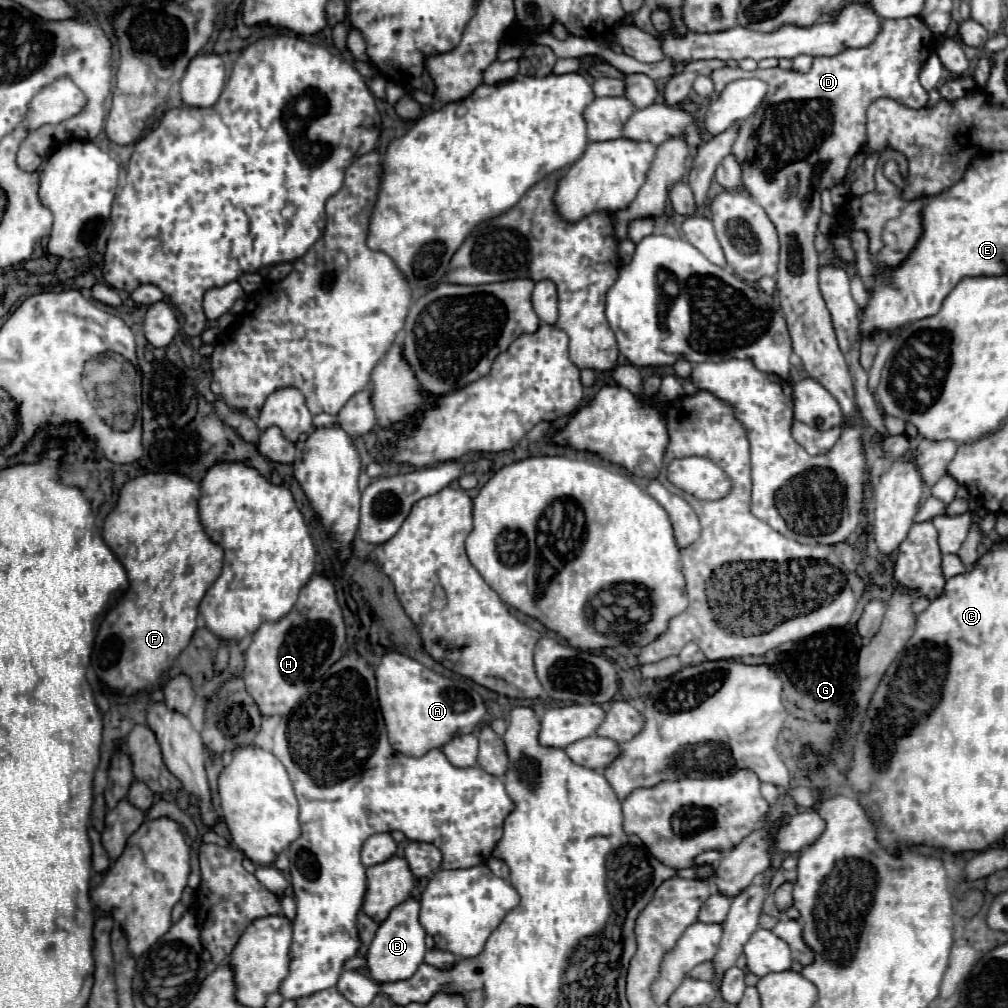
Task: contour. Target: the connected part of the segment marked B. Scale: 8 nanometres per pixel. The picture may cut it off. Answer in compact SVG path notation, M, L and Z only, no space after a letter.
M415 898L405 900L403 904L395 906L387 920L377 928L375 938L367 952L367 968L375 982L399 982L413 976L417 966L423 962L425 956L425 928L419 922L419 902Z

